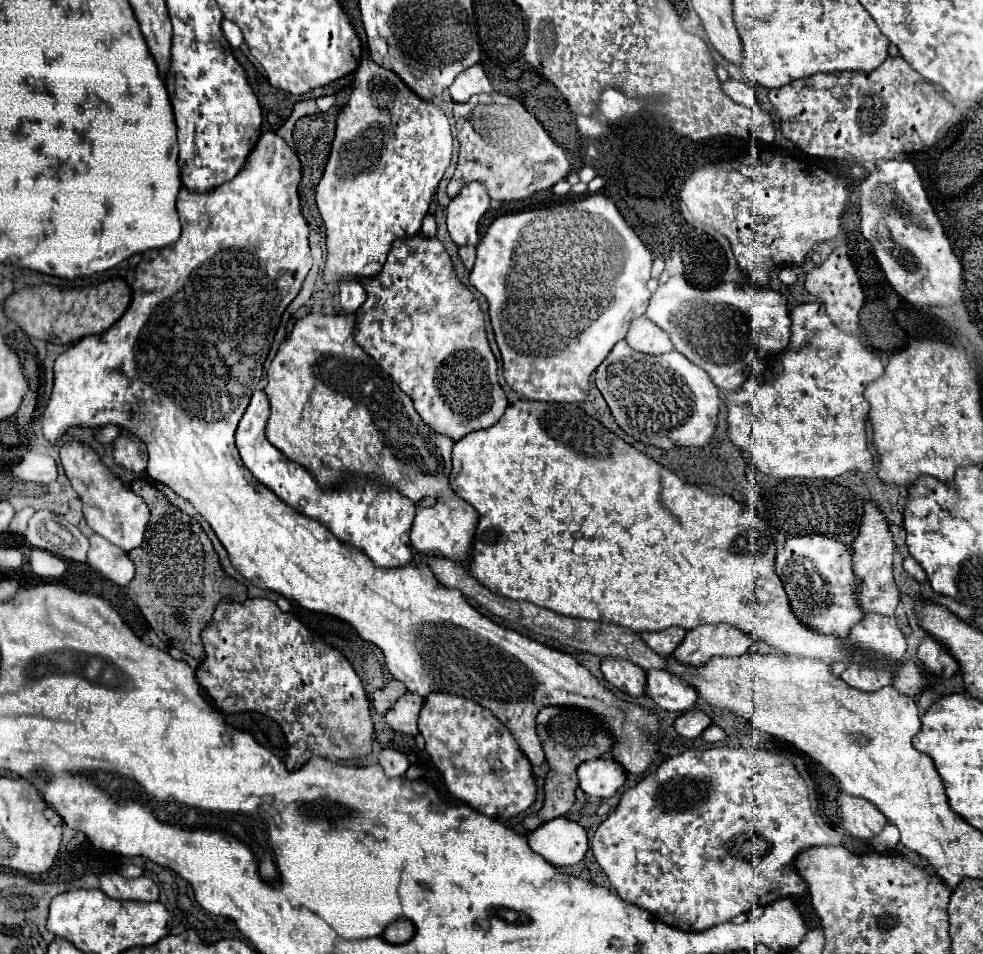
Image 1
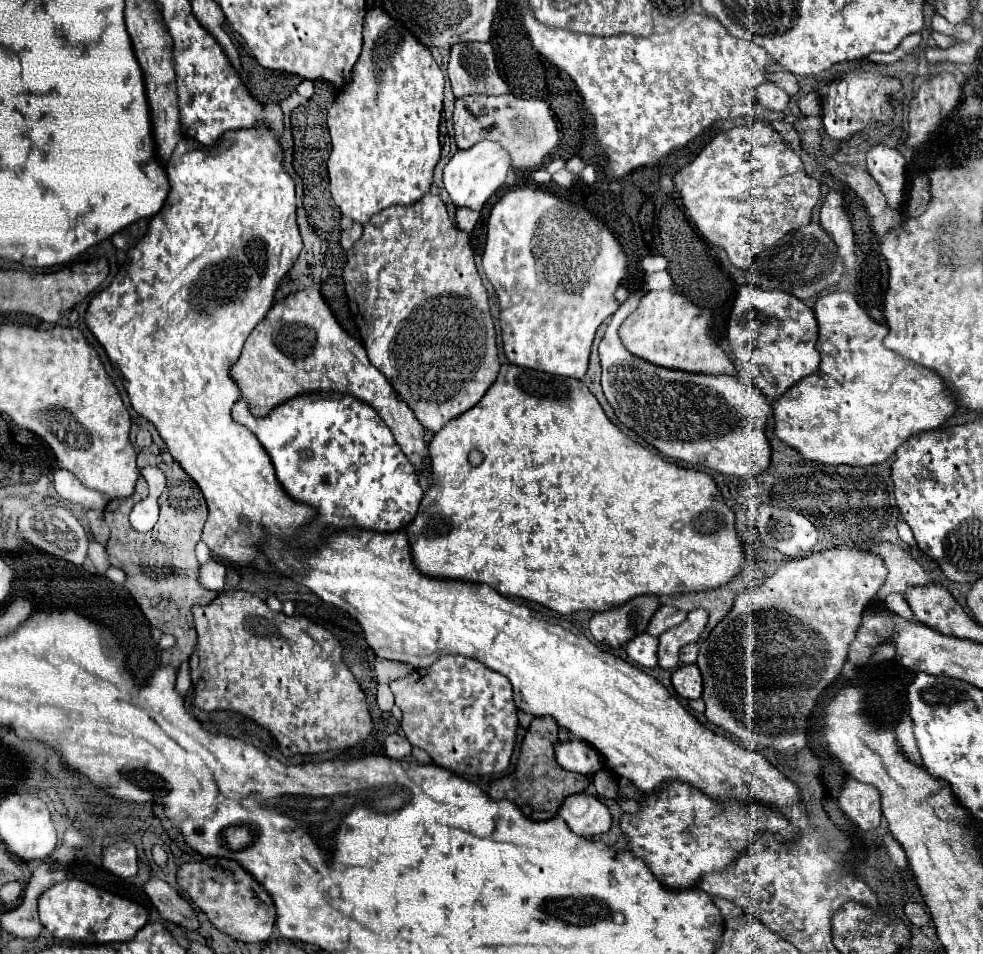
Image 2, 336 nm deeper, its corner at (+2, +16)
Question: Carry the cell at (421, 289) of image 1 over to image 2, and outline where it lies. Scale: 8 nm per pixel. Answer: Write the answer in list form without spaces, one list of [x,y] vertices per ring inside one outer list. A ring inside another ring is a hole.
[[[424,194],[414,204],[390,206],[378,212],[364,224],[362,238],[348,250],[342,278],[348,306],[370,362],[386,376],[426,430],[438,432],[448,420],[480,402],[500,370],[496,330],[488,308],[488,294],[474,264],[470,236],[454,226],[440,196]]]

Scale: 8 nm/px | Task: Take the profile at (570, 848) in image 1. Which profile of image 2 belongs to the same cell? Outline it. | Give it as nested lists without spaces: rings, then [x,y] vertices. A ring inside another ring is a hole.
[[[580,792],[574,796],[568,796],[568,800],[562,804],[558,816],[562,816],[572,832],[594,838],[610,830],[612,826],[612,814],[606,804],[600,802],[598,796]]]

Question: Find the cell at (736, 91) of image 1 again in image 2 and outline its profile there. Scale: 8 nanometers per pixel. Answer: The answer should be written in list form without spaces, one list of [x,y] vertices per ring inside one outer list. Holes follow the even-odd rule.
[[[762,84],[758,88],[758,102],[768,110],[786,110],[790,96],[774,84]]]

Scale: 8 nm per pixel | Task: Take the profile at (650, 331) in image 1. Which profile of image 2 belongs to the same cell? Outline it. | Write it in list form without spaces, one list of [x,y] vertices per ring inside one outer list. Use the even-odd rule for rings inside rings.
[[[656,290],[648,292],[642,300],[640,306],[622,322],[618,334],[624,344],[624,348],[662,368],[670,370],[682,370],[690,374],[746,374],[738,366],[734,366],[732,358],[716,344],[712,330],[712,312],[706,308],[698,308],[692,304],[684,294],[676,290]]]

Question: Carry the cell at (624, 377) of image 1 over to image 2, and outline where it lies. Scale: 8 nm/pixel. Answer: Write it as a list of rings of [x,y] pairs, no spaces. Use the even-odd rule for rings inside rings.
[[[644,290],[632,292],[630,298],[616,310],[598,348],[602,364],[602,390],[618,420],[668,458],[706,466],[728,476],[762,474],[768,468],[772,454],[770,442],[764,434],[766,422],[772,416],[772,406],[766,402],[764,394],[756,386],[748,386],[734,376],[690,376],[688,372],[668,372],[668,368],[654,368],[652,364],[630,356],[630,352],[626,352],[626,348],[622,348],[622,342],[618,340],[618,328],[622,320],[638,308],[642,296]]]

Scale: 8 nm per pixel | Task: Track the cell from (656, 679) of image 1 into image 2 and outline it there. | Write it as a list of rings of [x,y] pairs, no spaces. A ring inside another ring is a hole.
[[[648,632],[634,636],[634,638],[626,644],[628,656],[630,656],[636,664],[640,664],[640,666],[650,666],[650,668],[658,666],[658,664],[656,664],[656,662],[658,662],[656,650],[658,650],[658,638],[650,636]]]

